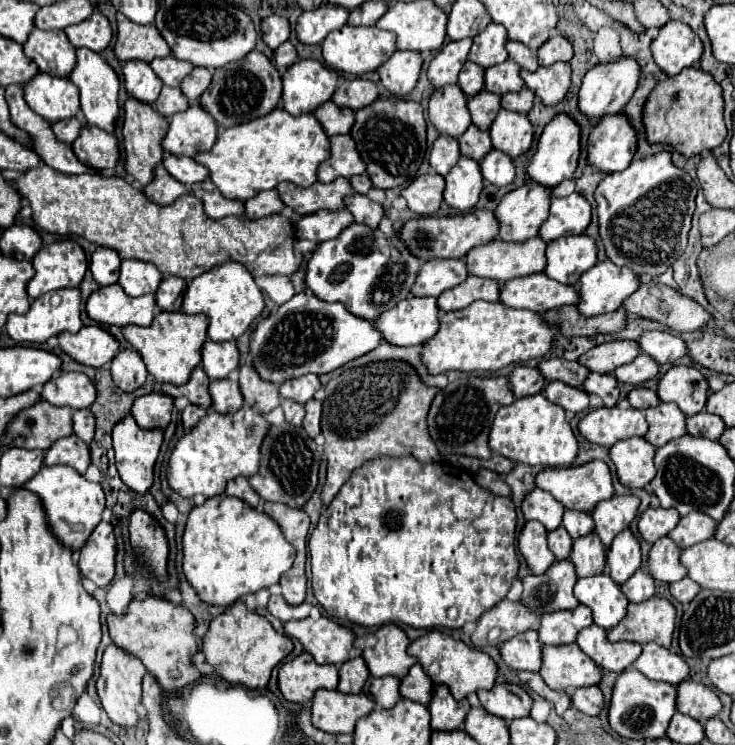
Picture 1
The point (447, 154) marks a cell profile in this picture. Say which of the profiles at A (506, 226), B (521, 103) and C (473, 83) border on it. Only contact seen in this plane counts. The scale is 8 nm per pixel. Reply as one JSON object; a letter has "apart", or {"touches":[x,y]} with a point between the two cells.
{"A":"apart","B":"apart","C":"apart"}

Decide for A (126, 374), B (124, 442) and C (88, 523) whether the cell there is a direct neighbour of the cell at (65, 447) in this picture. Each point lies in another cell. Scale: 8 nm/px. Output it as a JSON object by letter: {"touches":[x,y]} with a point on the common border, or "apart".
{"A":"apart","B":"apart","C":{"touches":[64,465]}}

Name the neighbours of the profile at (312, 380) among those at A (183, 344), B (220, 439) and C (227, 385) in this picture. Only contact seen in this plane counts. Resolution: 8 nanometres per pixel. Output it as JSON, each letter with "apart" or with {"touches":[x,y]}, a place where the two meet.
{"A":"apart","B":"apart","C":"apart"}

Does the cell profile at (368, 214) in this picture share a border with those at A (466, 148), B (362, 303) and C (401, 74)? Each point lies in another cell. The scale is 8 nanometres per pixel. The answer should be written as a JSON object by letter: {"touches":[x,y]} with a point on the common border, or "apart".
{"A":"apart","B":{"touches":[366,225]},"C":"apart"}

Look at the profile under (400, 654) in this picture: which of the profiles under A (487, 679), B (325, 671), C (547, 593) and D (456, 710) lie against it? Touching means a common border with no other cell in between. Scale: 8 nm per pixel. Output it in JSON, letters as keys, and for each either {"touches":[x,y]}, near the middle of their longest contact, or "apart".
{"A":{"touches":[410,653]},"B":"apart","C":"apart","D":"apart"}

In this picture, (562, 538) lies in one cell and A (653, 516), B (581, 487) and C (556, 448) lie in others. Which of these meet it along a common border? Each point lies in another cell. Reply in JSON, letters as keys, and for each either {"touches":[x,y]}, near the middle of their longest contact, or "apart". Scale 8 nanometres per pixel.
{"A":"apart","B":"apart","C":"apart"}

